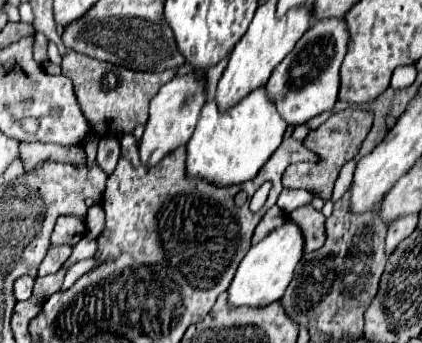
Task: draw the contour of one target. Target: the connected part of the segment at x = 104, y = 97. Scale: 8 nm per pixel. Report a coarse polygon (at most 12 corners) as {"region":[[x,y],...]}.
{"region":[[68,51],[74,81],[98,135],[134,131],[174,77],[132,71]]}

